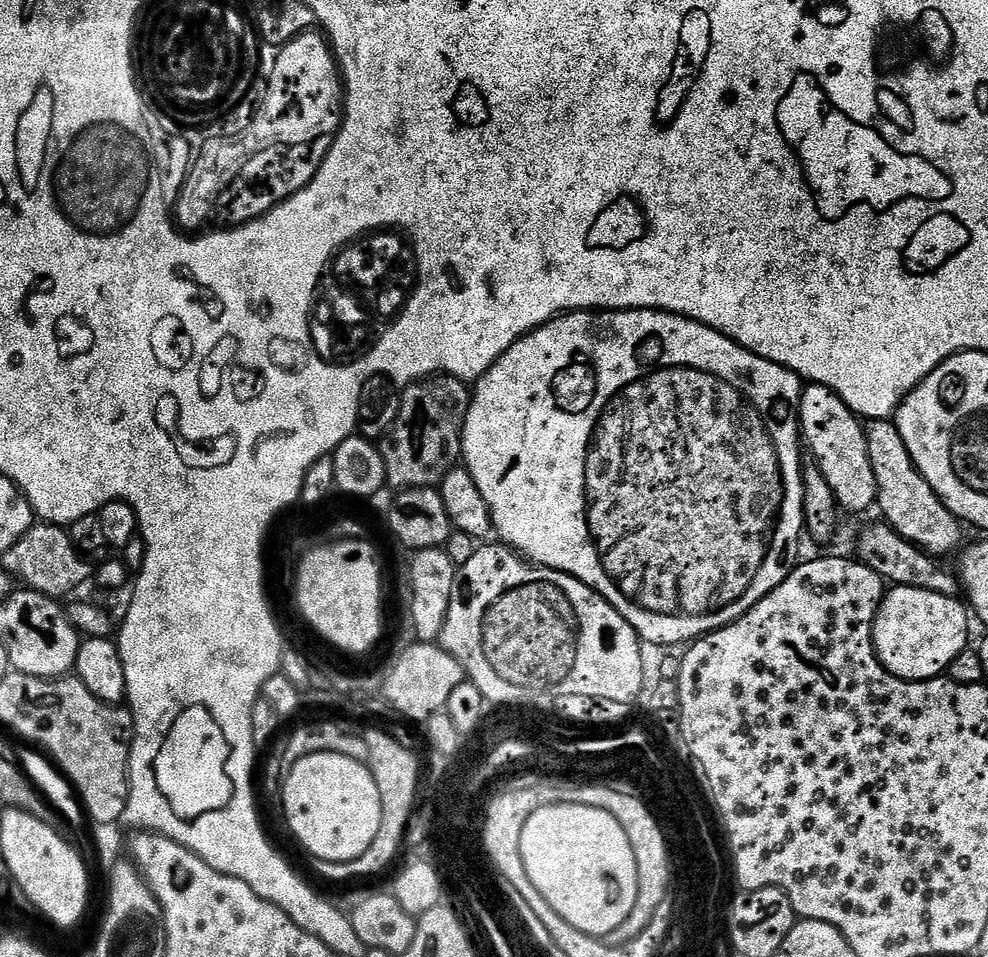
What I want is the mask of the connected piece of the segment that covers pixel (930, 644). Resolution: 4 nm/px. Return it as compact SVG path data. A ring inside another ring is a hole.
M901 584L889 587L872 623L872 645L876 648L876 656L883 662L884 669L903 680L935 680L943 677L950 662L954 662L954 658L958 658L958 654L962 654L969 647L970 612L960 602L955 596L943 596L934 590L918 590L914 586Z

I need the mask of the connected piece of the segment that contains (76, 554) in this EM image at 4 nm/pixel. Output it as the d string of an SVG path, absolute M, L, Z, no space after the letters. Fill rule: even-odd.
M36 522L26 534L22 534L22 538L18 538L18 542L14 542L14 546L10 546L10 550L3 552L2 568L9 577L20 579L25 589L41 592L44 596L64 598L67 592L82 587L87 580L89 583L90 568L88 572L88 564L80 555L81 549L61 525Z

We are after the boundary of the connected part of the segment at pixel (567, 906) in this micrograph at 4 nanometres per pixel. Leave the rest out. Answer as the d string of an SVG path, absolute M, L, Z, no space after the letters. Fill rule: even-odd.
M577 802L575 804L551 804L534 810L534 814L530 814L530 818L526 818L522 826L522 862L524 872L538 890L538 894L542 894L542 898L546 898L546 902L550 902L550 906L554 906L554 910L558 910L558 914L562 914L562 918L566 918L566 922L574 926L574 930L582 930L591 936L611 937L618 930L618 926L622 926L622 922L630 918L630 910L634 910L634 902L638 902L638 862L634 862L634 850L630 846L630 838L626 838L626 830L622 830L618 818L614 818L601 808Z

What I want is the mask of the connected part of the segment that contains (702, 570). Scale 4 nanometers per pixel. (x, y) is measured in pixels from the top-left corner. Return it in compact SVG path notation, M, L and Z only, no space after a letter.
M634 308L631 310L581 310L579 312L569 312L563 316L549 320L541 328L535 328L528 332L520 340L502 354L482 374L479 380L475 381L471 389L472 401L468 403L468 413L464 419L464 429L460 439L460 451L462 453L463 467L467 468L468 473L474 478L474 486L482 490L482 498L488 507L488 513L492 519L492 532L497 536L499 543L509 547L513 552L519 554L523 559L540 565L541 568L553 568L559 572L565 572L568 576L573 576L582 581L586 586L590 586L630 626L640 637L641 641L652 644L681 644L687 645L693 640L698 640L702 636L707 636L710 632L716 632L719 628L725 628L728 624L733 624L738 618L742 618L754 605L766 598L770 594L770 584L754 584L760 570L776 552L778 560L794 562L797 559L796 547L800 544L800 535L805 535L804 527L804 473L802 471L802 459L800 460L800 448L802 452L802 437L800 434L800 422L798 419L798 405L802 384L795 372L788 368L783 368L777 364L771 364L766 358L755 356L752 352L747 352L742 345L736 343L729 336L715 332L713 328L708 328L704 324L699 324L697 320L689 320L686 316L677 316L674 312L662 312L650 308Z

